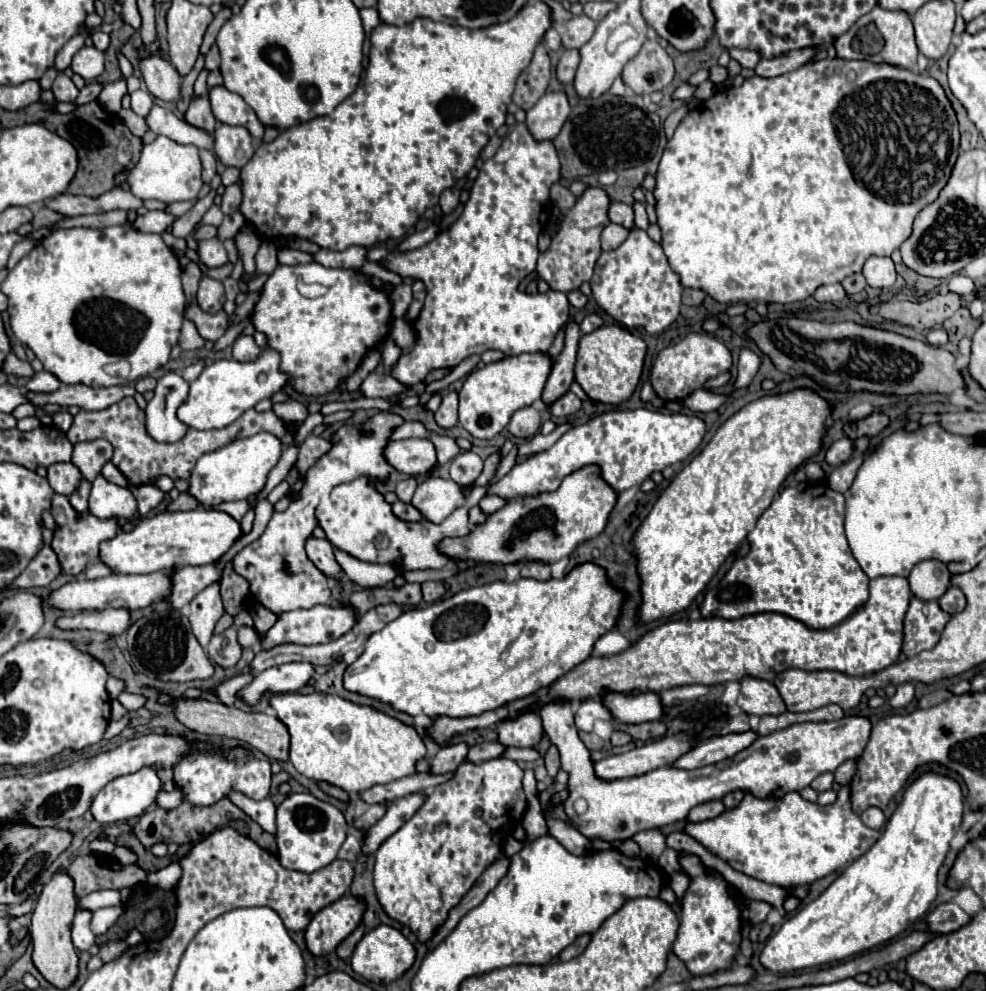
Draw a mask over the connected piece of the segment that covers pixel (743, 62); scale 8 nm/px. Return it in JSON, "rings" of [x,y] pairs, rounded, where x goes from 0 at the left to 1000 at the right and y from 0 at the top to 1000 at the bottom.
{"rings":[[[739,49],[739,58],[745,60],[752,68],[758,68],[758,70],[764,70],[770,62],[768,51],[756,51],[756,49]]]}

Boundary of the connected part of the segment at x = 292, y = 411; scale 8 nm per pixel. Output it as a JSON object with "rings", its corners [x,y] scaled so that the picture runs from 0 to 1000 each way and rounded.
{"rings":[[[291,405],[291,407],[279,407],[277,417],[289,425],[289,427],[299,427],[307,425],[311,421],[311,411],[305,405]]]}

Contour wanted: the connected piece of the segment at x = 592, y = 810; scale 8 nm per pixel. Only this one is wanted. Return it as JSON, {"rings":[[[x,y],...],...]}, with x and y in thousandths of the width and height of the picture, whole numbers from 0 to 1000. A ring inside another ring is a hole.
{"rings":[[[559,707],[553,709],[547,719],[551,726],[553,742],[559,746],[561,752],[567,754],[569,772],[577,780],[577,806],[573,808],[577,830],[581,830],[581,835],[595,847],[612,847],[616,851],[632,851],[648,839],[693,828],[705,812],[733,806],[737,800],[743,800],[747,796],[762,800],[768,806],[792,806],[800,798],[812,798],[829,782],[837,778],[845,780],[855,768],[869,766],[875,760],[883,742],[883,730],[877,724],[855,724],[851,728],[839,730],[808,730],[782,742],[768,744],[760,754],[739,766],[703,778],[670,774],[640,786],[612,788],[603,782],[601,768],[597,766],[597,756],[589,750],[585,742],[585,734],[581,730],[581,709]],[[583,806],[595,808],[595,818],[591,822],[583,820]]]}

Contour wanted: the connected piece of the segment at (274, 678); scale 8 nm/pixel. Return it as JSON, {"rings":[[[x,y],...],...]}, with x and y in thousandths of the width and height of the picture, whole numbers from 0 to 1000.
{"rings":[[[315,669],[281,671],[281,673],[275,673],[275,675],[267,677],[267,679],[261,679],[257,689],[253,689],[240,701],[251,711],[259,711],[269,697],[275,697],[275,699],[303,697],[305,693],[309,693],[313,689],[313,685],[317,681],[319,681],[319,673]]]}

